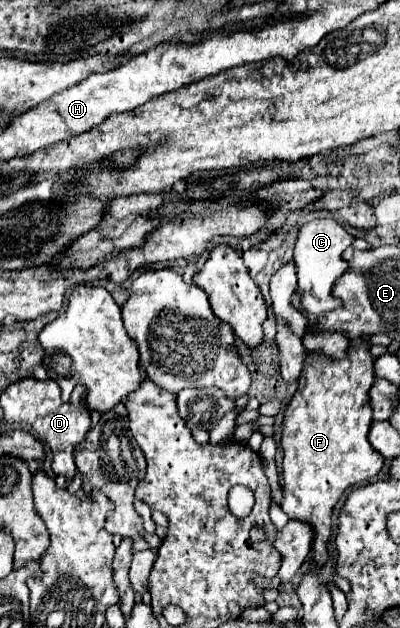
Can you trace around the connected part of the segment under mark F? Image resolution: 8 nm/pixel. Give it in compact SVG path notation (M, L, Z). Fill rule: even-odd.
M367 339L363 341L351 341L347 349L345 359L333 359L327 357L321 351L311 351L305 359L303 373L299 377L299 387L295 395L289 401L289 407L283 413L283 437L281 445L285 451L283 457L283 477L285 477L285 489L283 489L283 503L281 509L291 519L303 519L313 525L315 541L313 541L313 559L321 565L327 559L325 541L331 535L333 527L333 507L337 505L339 497L353 485L369 481L369 477L377 477L377 473L383 467L383 457L371 447L367 435L373 421L373 411L369 403L369 389L375 383L375 371L373 371L373 357L369 353L371 343Z

